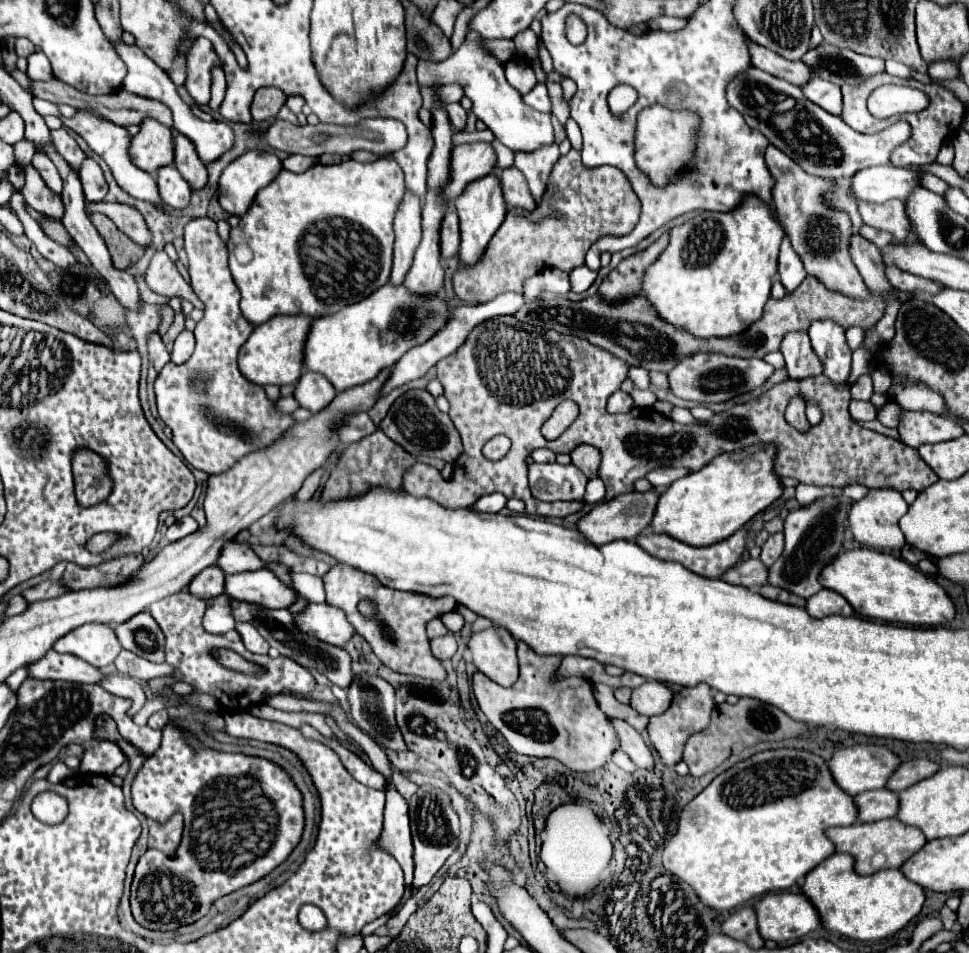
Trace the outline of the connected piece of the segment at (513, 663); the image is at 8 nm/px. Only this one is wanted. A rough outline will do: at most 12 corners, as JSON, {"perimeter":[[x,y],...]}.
{"perimeter":[[505,628],[469,638],[473,664],[501,686],[517,680],[517,644]]}

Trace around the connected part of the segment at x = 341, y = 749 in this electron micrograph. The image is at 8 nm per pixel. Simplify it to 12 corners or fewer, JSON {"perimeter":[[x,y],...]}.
{"perimeter":[[303,728],[305,738],[319,740],[341,758],[357,782],[385,792],[387,780],[369,768],[337,738]]}

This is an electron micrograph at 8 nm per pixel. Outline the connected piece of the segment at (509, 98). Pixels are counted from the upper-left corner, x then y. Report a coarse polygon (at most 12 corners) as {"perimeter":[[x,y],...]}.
{"perimeter":[[475,34],[421,86],[459,83],[473,114],[513,152],[553,142],[551,116],[523,104]]}

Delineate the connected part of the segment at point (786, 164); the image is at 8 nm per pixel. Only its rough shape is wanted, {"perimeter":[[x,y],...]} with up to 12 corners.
{"perimeter":[[767,148],[775,212],[807,274],[853,298],[849,216],[821,198],[831,182]]}

